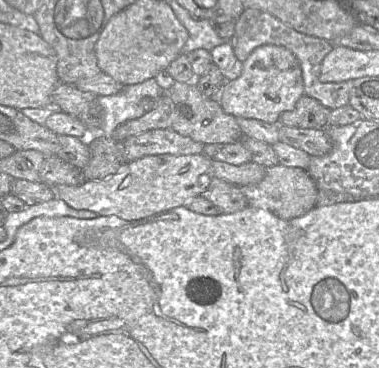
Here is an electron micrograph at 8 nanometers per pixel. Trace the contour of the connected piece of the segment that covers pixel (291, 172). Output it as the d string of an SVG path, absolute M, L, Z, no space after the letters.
M280 164L266 168L265 177L258 184L239 187L245 195L248 206L268 210L284 220L292 220L315 208L318 187L309 173L299 167Z

